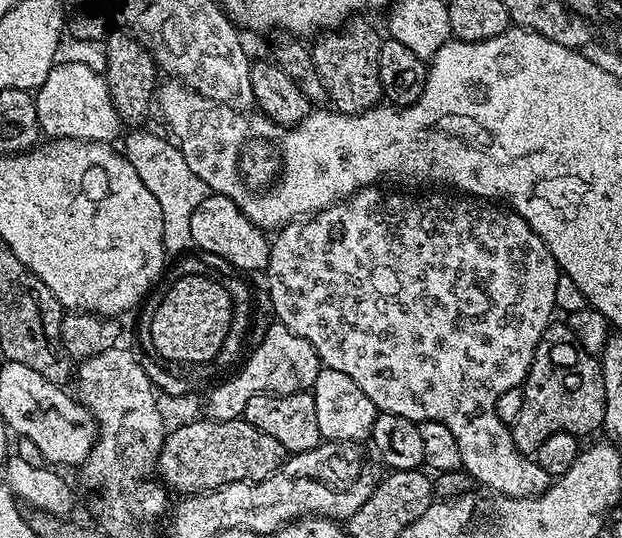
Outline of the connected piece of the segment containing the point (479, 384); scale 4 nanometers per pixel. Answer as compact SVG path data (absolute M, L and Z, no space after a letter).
M363 187L357 193L351 193L349 197L339 200L337 203L327 206L326 209L319 209L317 213L307 216L305 220L299 219L291 221L285 225L283 229L277 230L276 236L270 241L270 258L264 270L266 276L266 285L270 288L270 305L274 308L277 320L284 327L288 327L288 331L292 331L296 335L300 335L300 339L308 339L308 343L312 343L312 347L316 351L319 361L323 366L332 371L344 371L344 375L348 375L348 379L352 379L352 383L356 383L356 387L360 387L360 391L364 391L364 395L368 395L368 399L372 399L375 410L391 413L392 415L404 415L404 419L412 419L420 424L420 436L424 442L424 462L435 474L452 473L458 470L465 470L467 474L475 482L478 481L482 485L487 485L487 490L495 493L502 493L505 497L538 497L542 494L548 484L548 478L544 467L540 467L537 460L533 456L519 453L516 443L510 434L511 426L505 425L500 419L500 415L496 415L494 408L496 407L496 399L500 399L500 395L504 395L504 391L512 391L519 388L522 382L526 380L530 364L534 358L536 347L540 343L540 339L544 335L544 331L552 323L550 317L554 313L554 304L558 301L558 277L560 281L560 270L556 259L552 255L550 248L546 246L546 241L540 239L540 235L536 235L536 231L532 231L532 227L513 209L503 207L501 204L495 203L489 199L481 197L471 197L469 195L453 195L449 197L449 192L434 191L431 197L409 197L406 193L381 193L378 187Z

